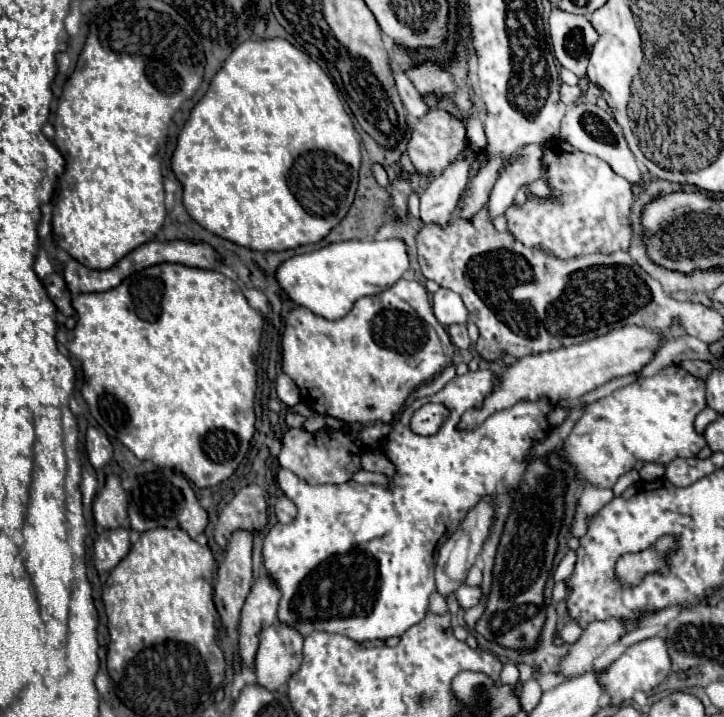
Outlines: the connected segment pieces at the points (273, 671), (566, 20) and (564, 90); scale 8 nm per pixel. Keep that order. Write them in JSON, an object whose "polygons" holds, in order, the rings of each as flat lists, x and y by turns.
{"polygons":[[[282,623,260,633,260,647,256,653,258,685,268,691,284,689,288,679,300,669,302,661,302,635]],[[554,7,550,13,550,37,560,65,576,75,586,75,590,51,598,41,598,33,590,21]],[[566,83,560,85,560,99,562,99,566,105,576,103,578,97,580,97,580,89,578,89,578,87,570,87,570,85,566,85]]]}

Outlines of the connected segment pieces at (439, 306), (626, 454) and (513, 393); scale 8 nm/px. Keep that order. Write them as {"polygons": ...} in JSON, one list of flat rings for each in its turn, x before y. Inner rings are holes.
{"polygons":[[[440,287,434,293,432,303,434,303,434,315,442,325,448,327,448,325,454,325,454,323,466,323,468,311,466,311,460,295,456,295,454,291]],[[680,365,664,367,664,371,654,377,642,379,642,383,630,383,626,387,620,387,612,397,590,403,574,425,574,433,582,437,568,437,564,441,560,457,574,467,580,481,594,487,614,487,618,477,628,473,636,465,636,461,656,461,668,465,676,457,696,457,698,451,706,445,704,437,694,431,694,419,704,407,704,381,692,377]],[[632,325,632,327,622,327,616,331,610,331,606,335,600,335,596,339,590,339,590,341,584,341,584,343,578,343,572,347,562,347,558,351,546,351,540,355,522,357,498,377,496,387,484,399,482,407,468,409,462,415,458,429,462,429,462,431,476,429,492,413,508,409,520,401,548,399,552,405,556,405,560,401,570,401,570,403,578,401,582,395,606,385,608,381,636,373,638,369,642,369,652,359,658,345,660,345,660,337,656,331]]]}

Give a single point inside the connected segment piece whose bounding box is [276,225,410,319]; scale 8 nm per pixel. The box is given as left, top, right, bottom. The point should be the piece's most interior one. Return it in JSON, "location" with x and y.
{"location":[329,281]}

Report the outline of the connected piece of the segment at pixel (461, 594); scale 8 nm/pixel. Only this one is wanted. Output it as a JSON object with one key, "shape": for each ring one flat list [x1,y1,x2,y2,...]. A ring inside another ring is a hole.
{"shape":[[460,585,456,589,456,597,458,597,458,603,462,609,468,609,468,607,474,607,480,603,482,599,482,587,470,587,470,585]]}

